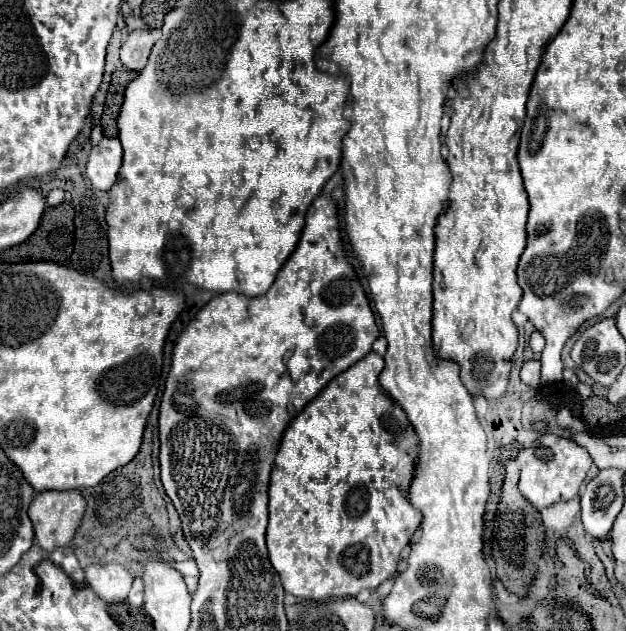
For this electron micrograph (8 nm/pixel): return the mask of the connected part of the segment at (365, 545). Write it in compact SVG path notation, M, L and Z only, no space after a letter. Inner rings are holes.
M367 353L363 359L359 359L355 365L351 365L347 371L337 375L319 395L309 403L287 427L275 467L271 471L271 485L269 485L269 527L267 527L267 549L269 549L269 559L275 571L281 577L281 583L287 593L303 599L315 599L315 601L329 601L337 597L355 597L361 589L377 589L385 579L391 579L397 573L397 565L401 561L401 551L409 545L411 535L419 529L423 515L417 511L409 499L409 485L413 481L415 473L415 461L417 461L417 451L419 451L419 439L409 423L405 411L381 389L379 385L379 373L383 369L383 357L377 353Z

